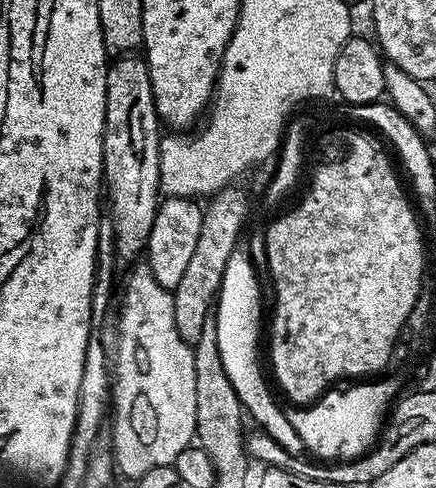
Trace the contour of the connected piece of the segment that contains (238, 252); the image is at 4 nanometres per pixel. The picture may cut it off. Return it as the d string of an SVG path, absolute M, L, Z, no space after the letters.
M246 242L239 243L228 258L228 270L224 270L222 289L218 291L216 301L218 318L218 341L220 358L224 358L224 370L240 398L243 409L258 423L257 427L271 436L290 456L302 456L306 452L296 426L292 426L287 409L274 401L266 380L262 377L262 368L258 365L258 327L262 324L262 292L258 289L258 276L254 273L254 264L250 261L250 248Z

